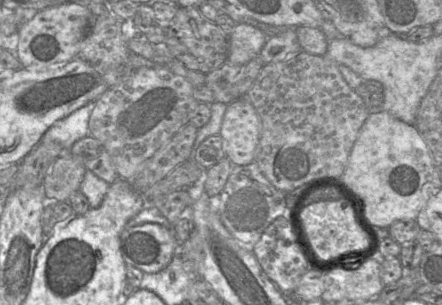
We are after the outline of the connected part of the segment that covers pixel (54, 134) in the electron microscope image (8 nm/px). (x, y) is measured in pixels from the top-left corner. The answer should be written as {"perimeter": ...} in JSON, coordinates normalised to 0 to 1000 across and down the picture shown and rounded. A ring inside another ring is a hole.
{"perimeter":[[[201,338],[127,400],[102,433],[93,462],[129,466],[156,495],[172,462],[204,443],[199,403],[210,341]]]}

